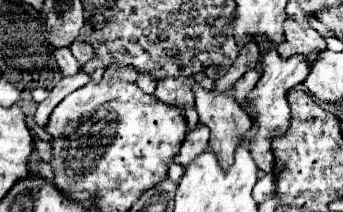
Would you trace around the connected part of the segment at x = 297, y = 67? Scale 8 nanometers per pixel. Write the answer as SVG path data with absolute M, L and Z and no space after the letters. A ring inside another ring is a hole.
M268 50L264 52L262 56L262 78L260 82L256 84L256 88L248 94L248 104L244 106L246 108L246 114L250 114L250 118L254 120L254 124L258 126L258 132L256 132L256 138L250 142L248 150L254 158L254 162L258 164L260 170L264 172L272 172L274 170L274 156L272 156L272 146L270 142L284 134L290 126L290 106L288 106L288 100L286 100L286 92L304 82L306 76L310 74L310 66L306 66L306 62L302 62L302 58L280 58L280 54L276 50Z

